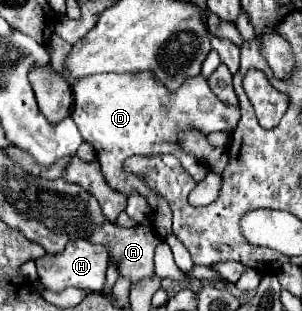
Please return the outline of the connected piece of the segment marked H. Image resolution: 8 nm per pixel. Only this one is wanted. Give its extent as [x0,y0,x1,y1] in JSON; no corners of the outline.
[36,241,110,293]

